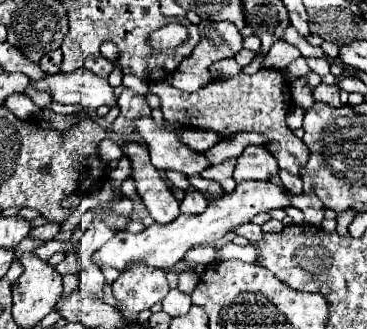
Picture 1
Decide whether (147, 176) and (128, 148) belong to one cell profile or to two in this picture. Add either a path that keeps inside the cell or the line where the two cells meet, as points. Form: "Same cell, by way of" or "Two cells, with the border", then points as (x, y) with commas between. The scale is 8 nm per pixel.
Same cell, by way of (139, 160)

